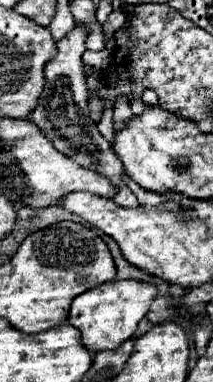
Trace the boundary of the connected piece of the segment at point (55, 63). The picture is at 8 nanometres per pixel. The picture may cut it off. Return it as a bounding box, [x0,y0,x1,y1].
[29,23,139,207]

